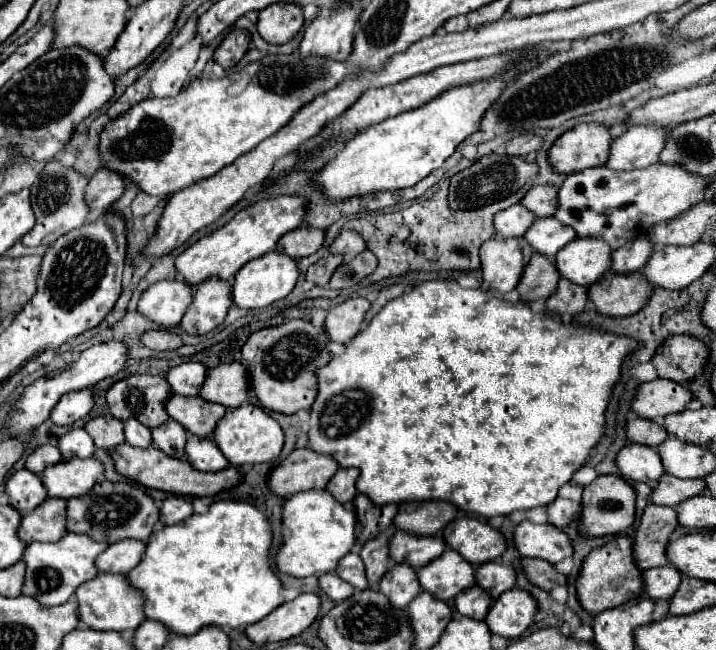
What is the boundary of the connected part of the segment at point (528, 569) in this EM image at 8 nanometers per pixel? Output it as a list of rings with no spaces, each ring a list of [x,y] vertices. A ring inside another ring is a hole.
[[[522,558],[522,570],[528,582],[542,590],[550,590],[556,584],[566,584],[564,574],[558,574],[552,564],[538,560],[538,558]]]

